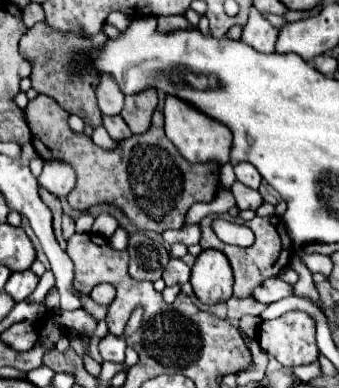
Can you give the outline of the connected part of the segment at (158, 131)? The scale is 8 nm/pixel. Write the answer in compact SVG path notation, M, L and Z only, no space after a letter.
M38 94L34 100L28 102L28 106L22 112L24 112L26 124L32 132L32 146L36 150L36 154L44 162L64 162L74 168L76 186L68 194L68 204L74 210L86 212L88 208L92 208L96 204L112 204L112 206L120 208L136 228L164 232L168 228L178 230L184 222L186 210L194 202L212 202L218 192L220 164L214 160L208 160L202 164L192 164L186 158L182 158L180 152L176 150L176 146L164 134L164 120L162 120L162 112L158 108L154 110L152 124L144 134L132 134L130 138L124 138L122 142L116 144L114 150L104 150L104 148L96 146L86 134L76 134L66 122L68 114L64 112L64 108L60 108L60 104L56 104L56 100L52 100L50 96Z

